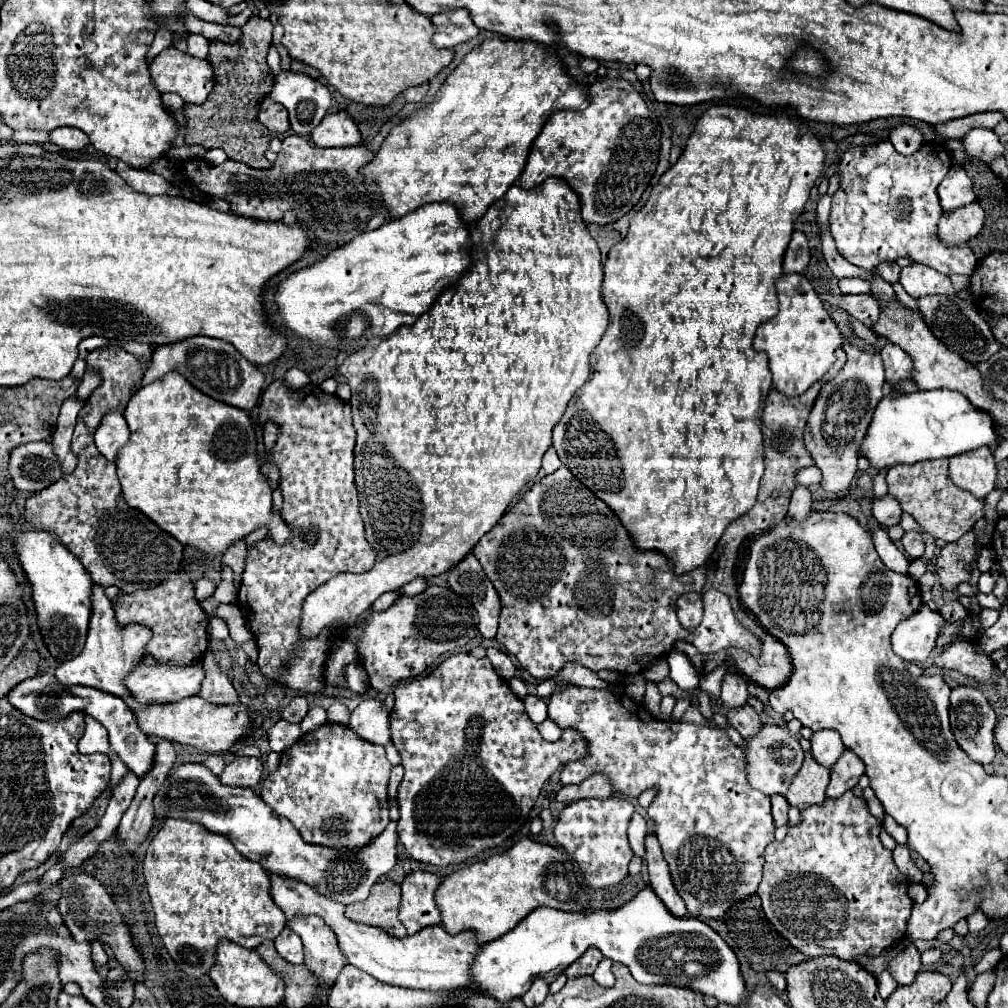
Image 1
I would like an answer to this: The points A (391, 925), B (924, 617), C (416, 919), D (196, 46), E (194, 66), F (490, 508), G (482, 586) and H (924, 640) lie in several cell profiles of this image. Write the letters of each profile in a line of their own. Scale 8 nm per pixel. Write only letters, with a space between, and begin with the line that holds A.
A
B H
C
D
E
F
G

